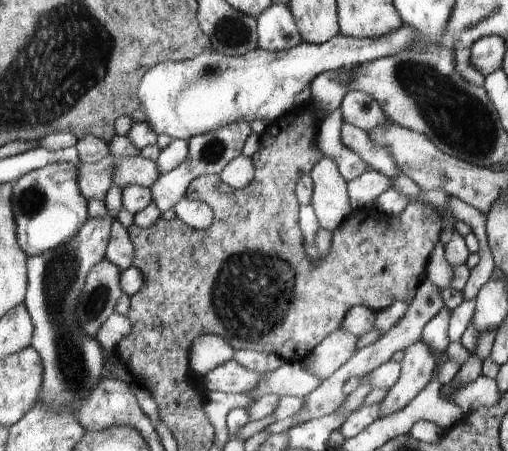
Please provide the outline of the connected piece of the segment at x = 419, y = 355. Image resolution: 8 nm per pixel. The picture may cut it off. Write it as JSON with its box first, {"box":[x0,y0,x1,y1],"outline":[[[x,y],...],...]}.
{"box":[381,339,436,417],"outline":[[[420,339],[410,347],[405,347],[403,351],[400,377],[381,401],[381,417],[404,409],[430,383],[436,371],[436,359],[428,345]]]}

